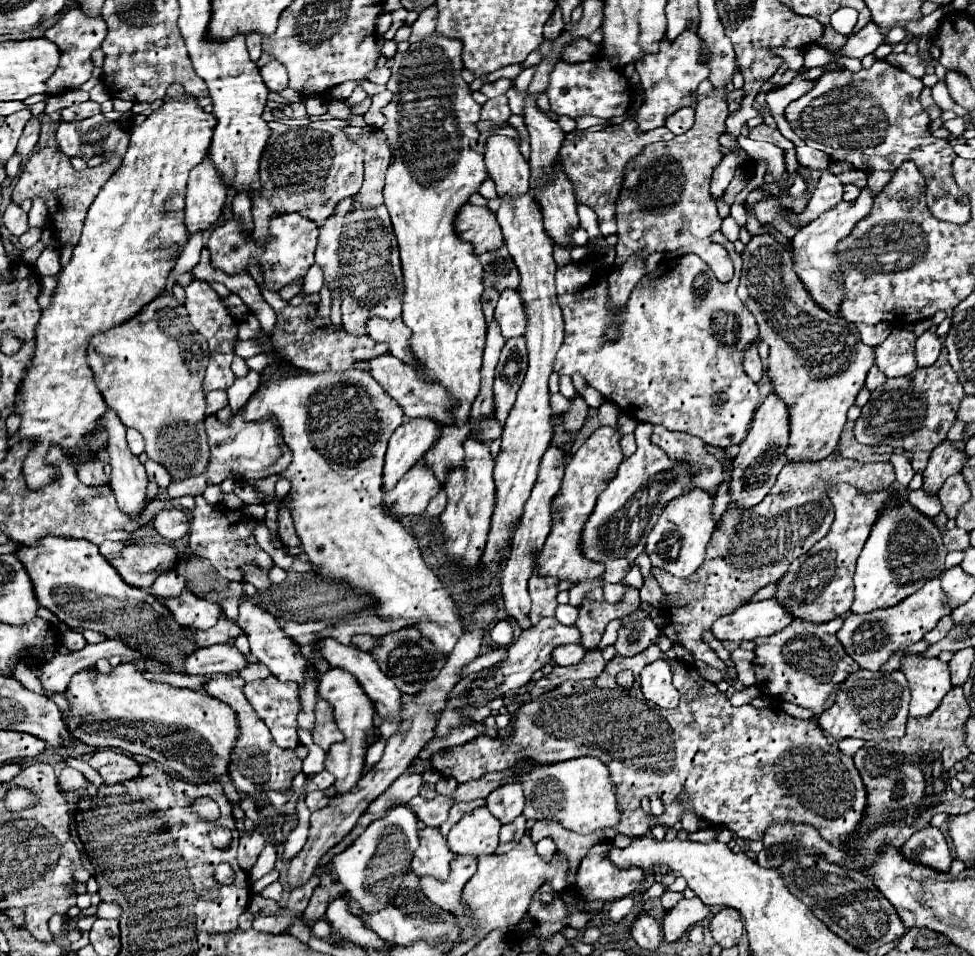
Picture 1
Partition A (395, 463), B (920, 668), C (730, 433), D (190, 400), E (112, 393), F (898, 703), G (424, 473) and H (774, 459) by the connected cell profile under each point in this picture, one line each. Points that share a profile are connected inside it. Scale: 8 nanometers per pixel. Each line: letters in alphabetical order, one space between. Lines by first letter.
A
B
C
D E
F
G
H

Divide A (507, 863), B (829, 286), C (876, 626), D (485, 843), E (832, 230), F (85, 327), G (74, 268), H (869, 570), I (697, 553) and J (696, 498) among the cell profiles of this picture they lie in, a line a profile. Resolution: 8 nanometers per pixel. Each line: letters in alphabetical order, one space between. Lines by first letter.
A
B E
C
D
F G
H
I J

